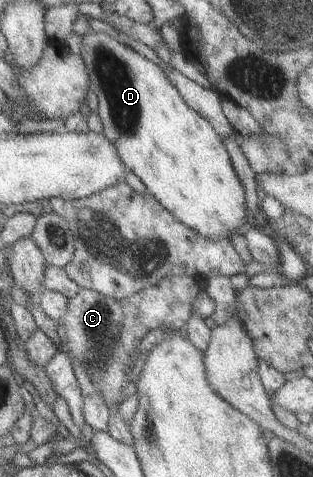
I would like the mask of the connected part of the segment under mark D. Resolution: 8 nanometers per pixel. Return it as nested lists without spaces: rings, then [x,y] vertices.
[[[89,31],[81,36],[80,59],[84,63],[89,86],[96,95],[97,113],[100,117],[104,136],[116,149],[124,167],[134,173],[146,187],[146,192],[158,201],[172,217],[200,237],[216,239],[232,233],[244,232],[246,207],[242,185],[232,171],[230,161],[220,137],[210,125],[190,109],[176,89],[168,83],[160,67],[142,57],[129,46],[119,43],[112,36],[100,31]]]

